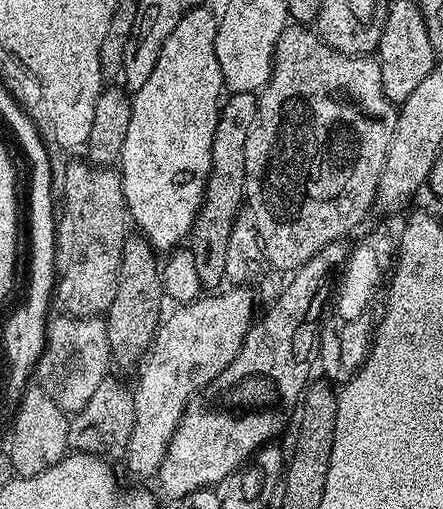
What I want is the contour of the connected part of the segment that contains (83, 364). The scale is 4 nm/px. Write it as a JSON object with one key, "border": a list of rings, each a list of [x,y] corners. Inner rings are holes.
{"border":[[[56,313],[49,318],[45,329],[45,349],[40,354],[40,359],[36,362],[34,372],[35,386],[40,387],[66,413],[75,413],[83,409],[88,404],[90,397],[94,397],[94,392],[102,381],[109,378],[110,364],[113,362],[110,343],[107,340],[107,325],[100,317],[87,319],[86,317],[74,317],[63,313]]]}

